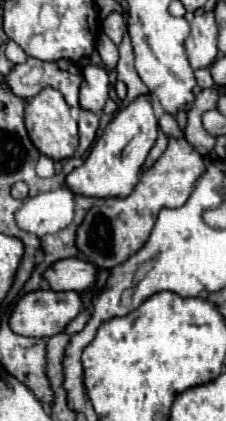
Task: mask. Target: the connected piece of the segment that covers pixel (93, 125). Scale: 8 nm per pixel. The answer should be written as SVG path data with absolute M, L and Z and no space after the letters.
M79 110L79 154L85 154L89 150L89 146L95 140L97 134L97 126L99 126L99 116L89 112L89 110Z

